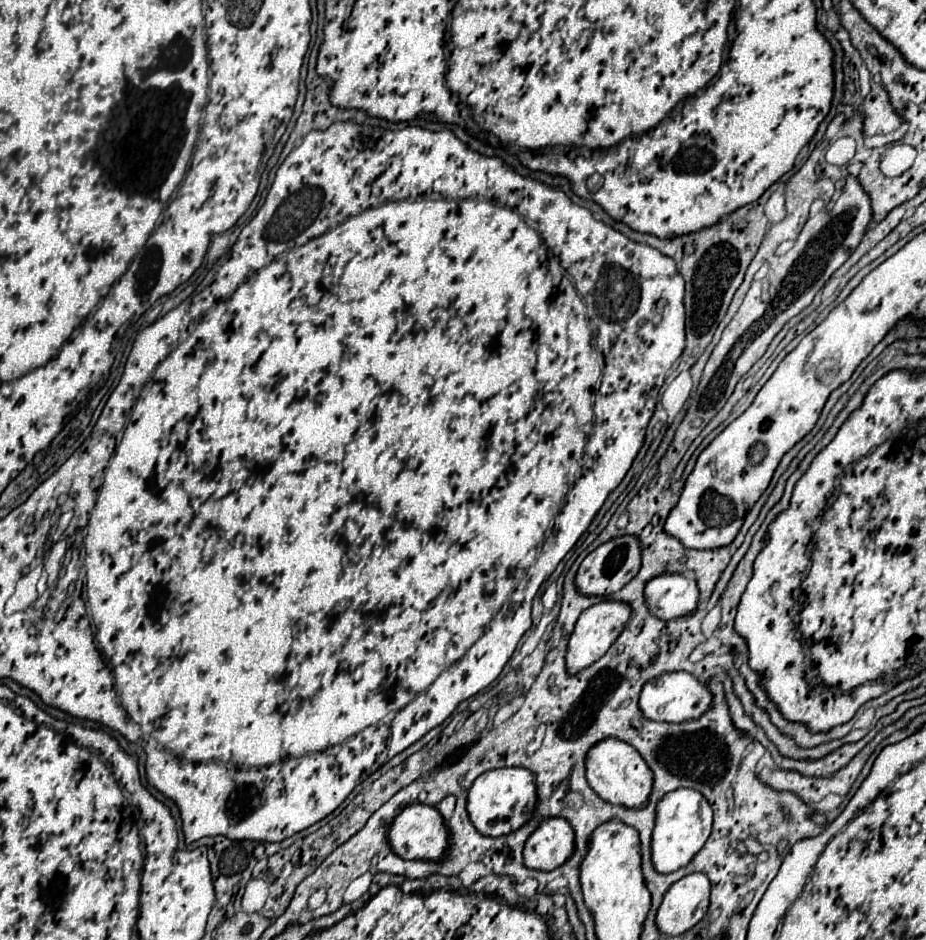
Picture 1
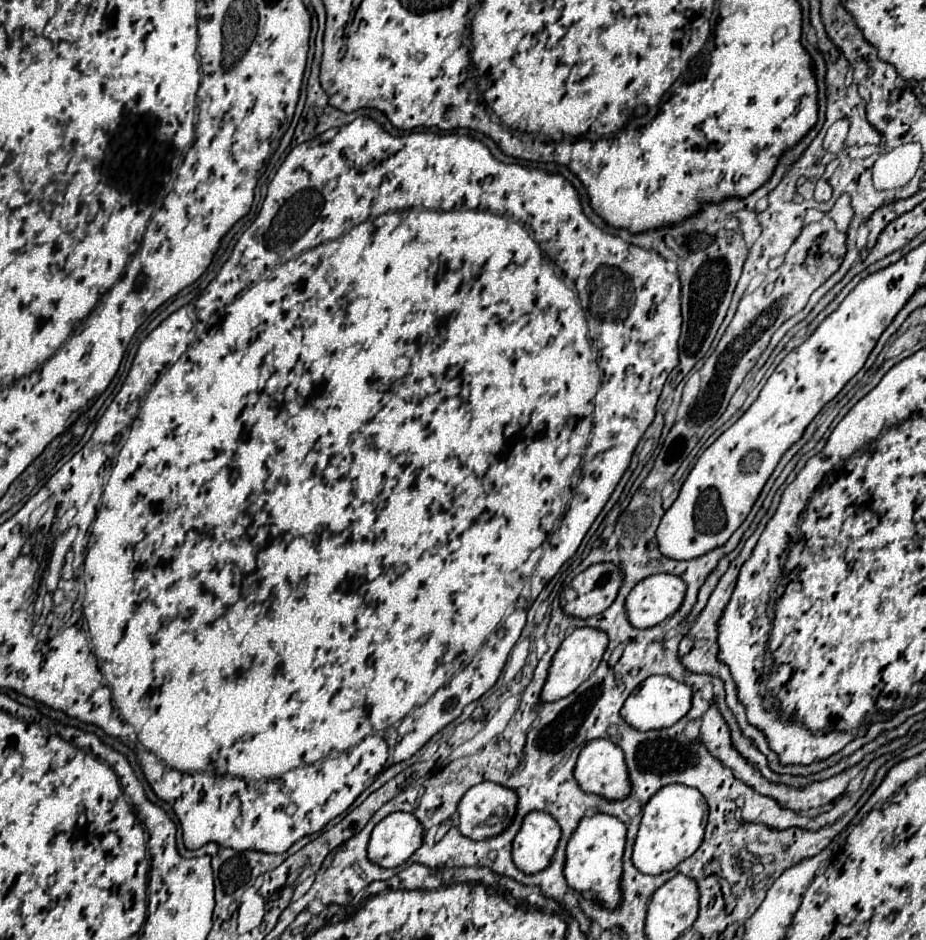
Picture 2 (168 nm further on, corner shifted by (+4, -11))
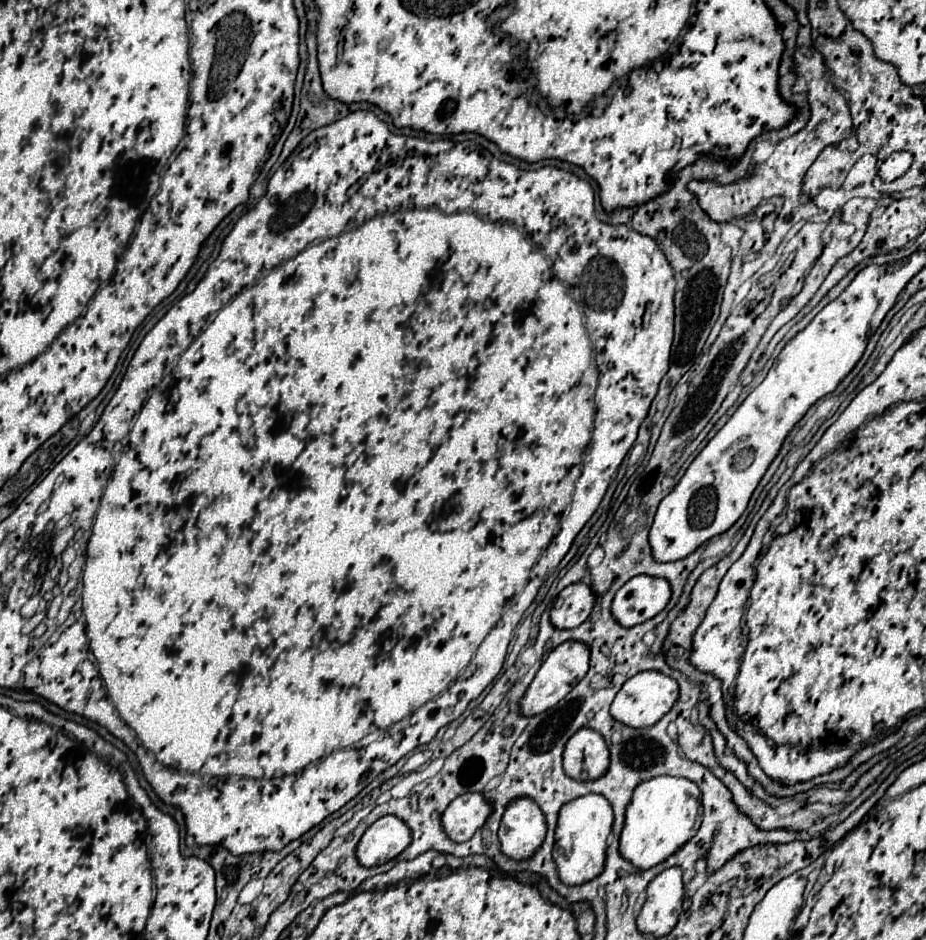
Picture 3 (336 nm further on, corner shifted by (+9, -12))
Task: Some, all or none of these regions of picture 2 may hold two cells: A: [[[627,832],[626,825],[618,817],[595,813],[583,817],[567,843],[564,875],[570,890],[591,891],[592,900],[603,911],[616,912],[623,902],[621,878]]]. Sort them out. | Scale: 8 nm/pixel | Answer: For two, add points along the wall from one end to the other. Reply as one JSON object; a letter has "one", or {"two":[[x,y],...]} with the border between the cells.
{"A":"one"}

